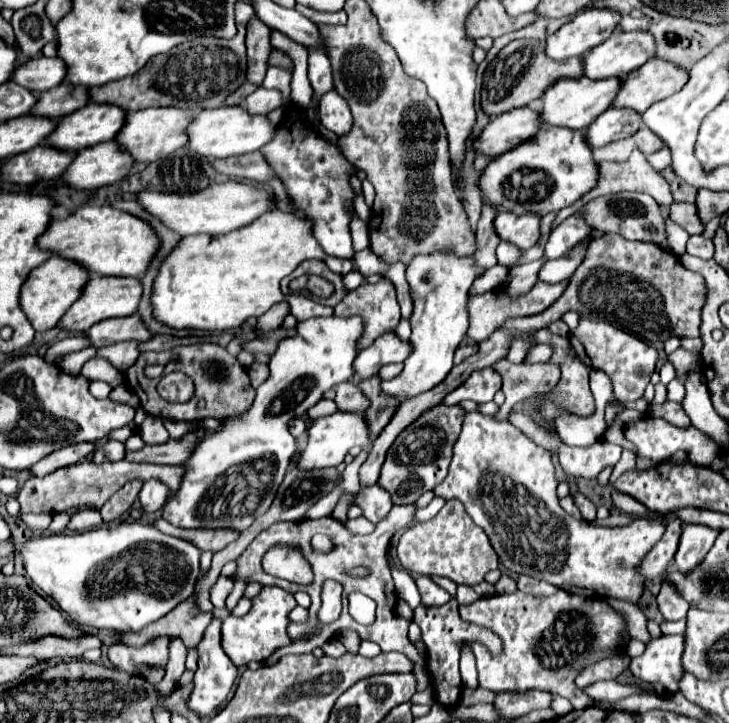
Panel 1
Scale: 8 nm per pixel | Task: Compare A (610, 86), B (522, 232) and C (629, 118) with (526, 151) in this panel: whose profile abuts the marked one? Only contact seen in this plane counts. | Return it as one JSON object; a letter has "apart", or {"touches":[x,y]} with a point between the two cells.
{"A":{"touches":[565,127]},"B":{"touches":[518,214]},"C":{"touches":[586,141]}}

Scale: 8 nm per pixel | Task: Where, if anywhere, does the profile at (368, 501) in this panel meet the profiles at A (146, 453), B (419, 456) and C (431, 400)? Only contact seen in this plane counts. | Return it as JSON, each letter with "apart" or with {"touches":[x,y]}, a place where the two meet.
{"A":"apart","B":{"touches":[388,492]},"C":{"touches":[369,485]}}

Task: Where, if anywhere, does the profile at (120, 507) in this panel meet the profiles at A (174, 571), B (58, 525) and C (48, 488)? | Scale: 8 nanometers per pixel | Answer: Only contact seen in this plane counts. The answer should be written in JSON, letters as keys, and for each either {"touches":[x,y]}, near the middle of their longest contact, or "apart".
{"A":{"touches":[114,522]},"B":"apart","C":{"touches":[119,489]}}

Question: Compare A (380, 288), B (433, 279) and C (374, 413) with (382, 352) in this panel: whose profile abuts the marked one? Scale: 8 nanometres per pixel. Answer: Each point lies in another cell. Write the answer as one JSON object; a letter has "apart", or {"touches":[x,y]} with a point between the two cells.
{"A":{"touches":[375,339]},"B":{"touches":[410,351]},"C":{"touches":[368,378]}}

